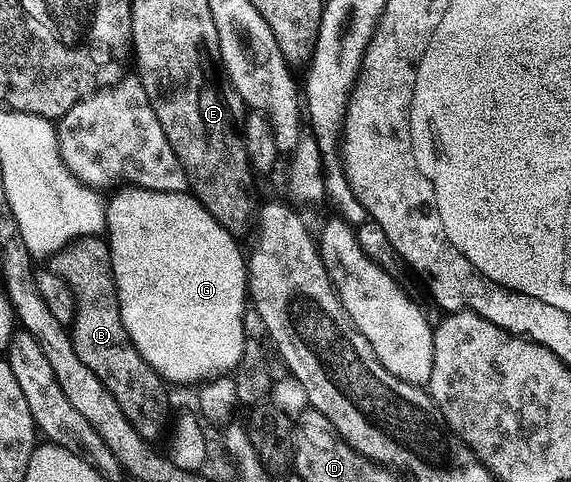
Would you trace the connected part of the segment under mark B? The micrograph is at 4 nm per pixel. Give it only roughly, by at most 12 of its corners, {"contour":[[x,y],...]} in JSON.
{"contour":[[102,236],[52,256],[76,300],[76,356],[142,438],[167,433],[168,386],[120,320]]}

